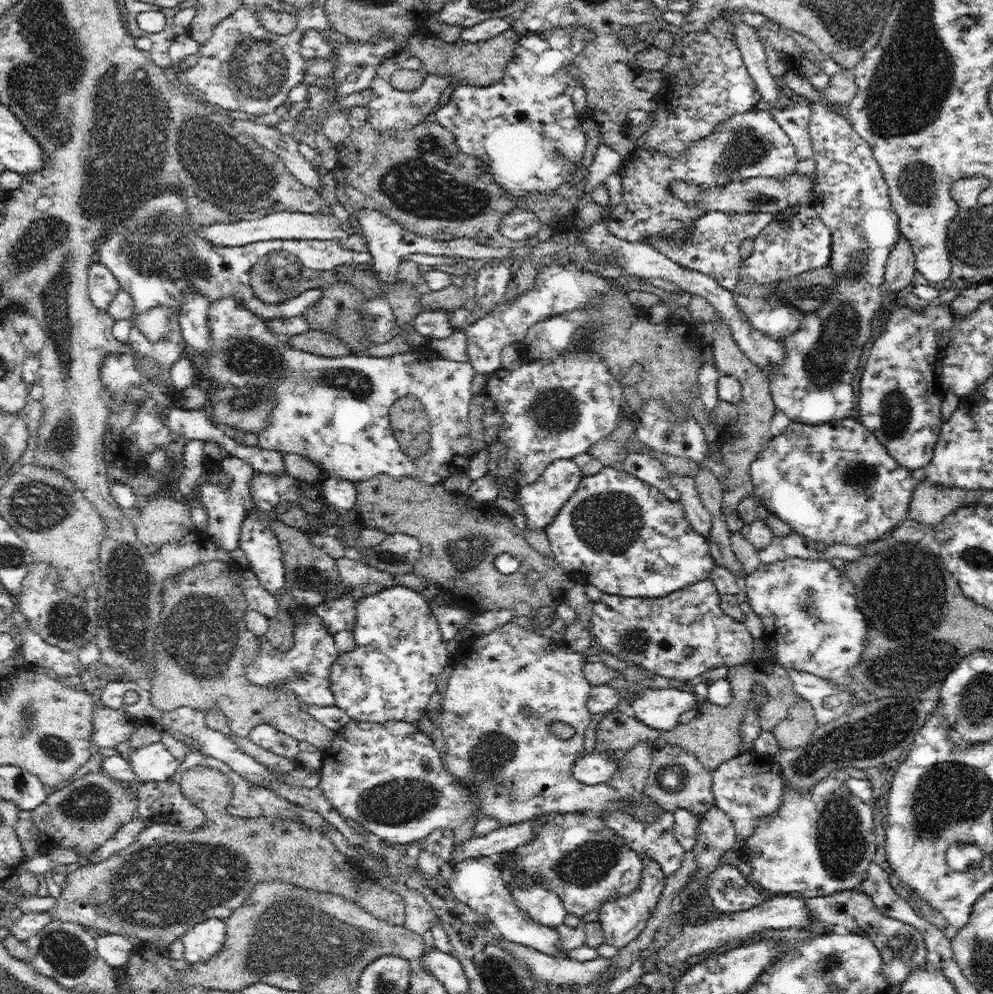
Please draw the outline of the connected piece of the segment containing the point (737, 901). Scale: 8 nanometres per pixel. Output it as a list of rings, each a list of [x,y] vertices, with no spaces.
[[[722,864],[704,880],[706,892],[714,907],[721,913],[736,913],[750,910],[768,900],[764,892],[756,891],[740,870],[732,864]]]

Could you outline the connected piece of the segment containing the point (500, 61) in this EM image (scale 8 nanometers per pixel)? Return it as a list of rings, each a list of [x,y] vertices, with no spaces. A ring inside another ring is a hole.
[[[513,28],[505,30],[494,38],[478,41],[475,43],[466,43],[457,40],[455,43],[448,43],[432,36],[423,37],[420,41],[420,35],[414,34],[408,39],[408,44],[404,47],[412,55],[420,57],[423,62],[423,68],[427,73],[454,76],[459,84],[468,84],[472,86],[490,86],[495,85],[504,76],[509,62],[515,55],[517,40],[521,33]]]

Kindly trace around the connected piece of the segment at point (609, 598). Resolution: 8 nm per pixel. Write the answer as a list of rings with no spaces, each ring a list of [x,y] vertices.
[[[712,579],[698,580],[686,588],[660,598],[620,596],[602,593],[593,603],[591,631],[595,641],[603,647],[606,658],[614,665],[635,667],[651,674],[665,676],[676,683],[694,683],[701,674],[722,665],[731,667],[748,662],[762,662],[761,650],[755,646],[755,638],[743,622],[734,620],[721,608],[720,590]]]

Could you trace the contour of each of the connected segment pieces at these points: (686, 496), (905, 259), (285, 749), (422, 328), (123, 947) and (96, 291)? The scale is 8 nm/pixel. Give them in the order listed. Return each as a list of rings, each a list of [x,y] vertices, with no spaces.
[[[671,473],[668,474],[668,479],[672,481],[672,485],[680,493],[677,500],[682,503],[684,515],[690,521],[692,528],[700,535],[708,537],[711,529],[711,514],[700,500],[699,492],[695,487],[695,479],[690,476],[678,476]]]
[[[900,235],[886,261],[884,289],[890,292],[907,291],[916,271],[912,245]]]
[[[265,722],[255,726],[247,739],[270,752],[286,758],[295,759],[300,752],[298,749],[299,741]]]
[[[430,308],[416,316],[413,328],[428,340],[446,339],[453,336],[455,328],[450,323],[451,314],[442,308]]]
[[[109,933],[95,938],[98,956],[101,956],[111,967],[124,968],[132,956],[134,946],[127,935]]]
[[[94,260],[90,266],[87,286],[92,303],[102,311],[107,311],[111,301],[121,290],[114,273],[98,260]]]

